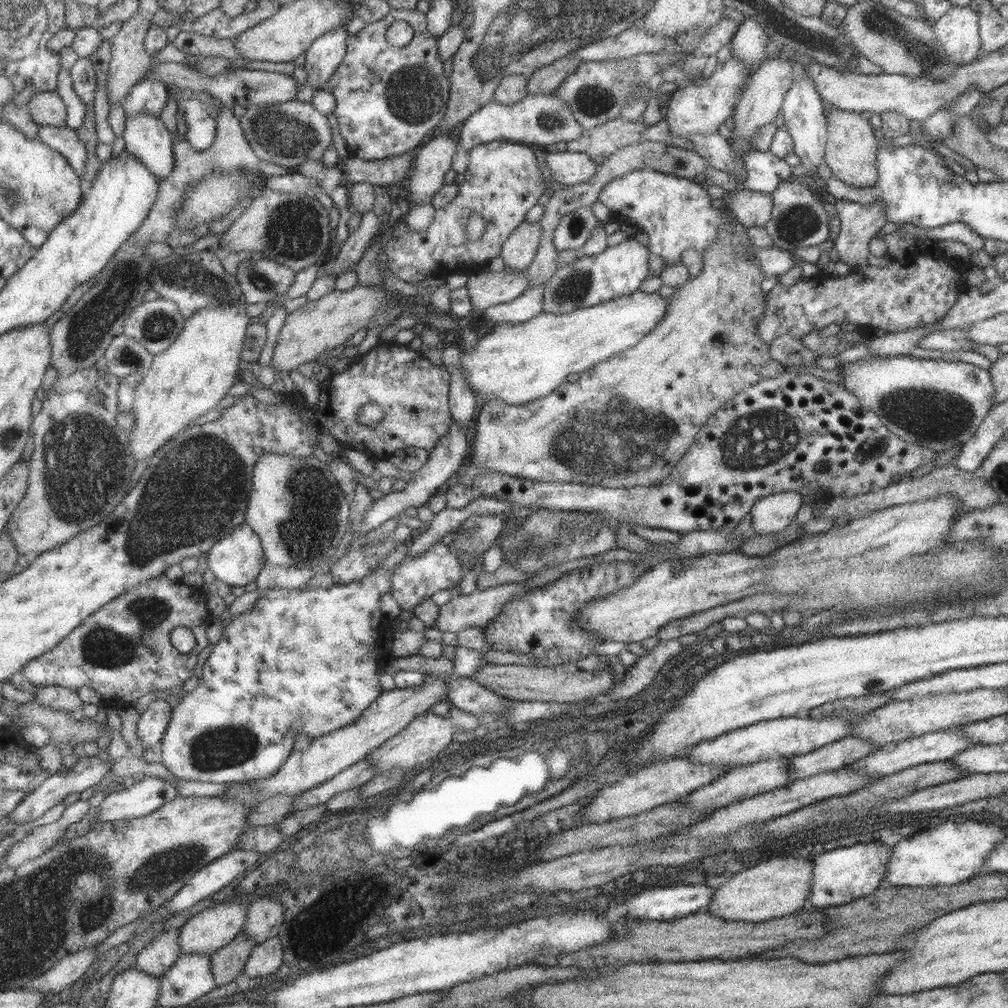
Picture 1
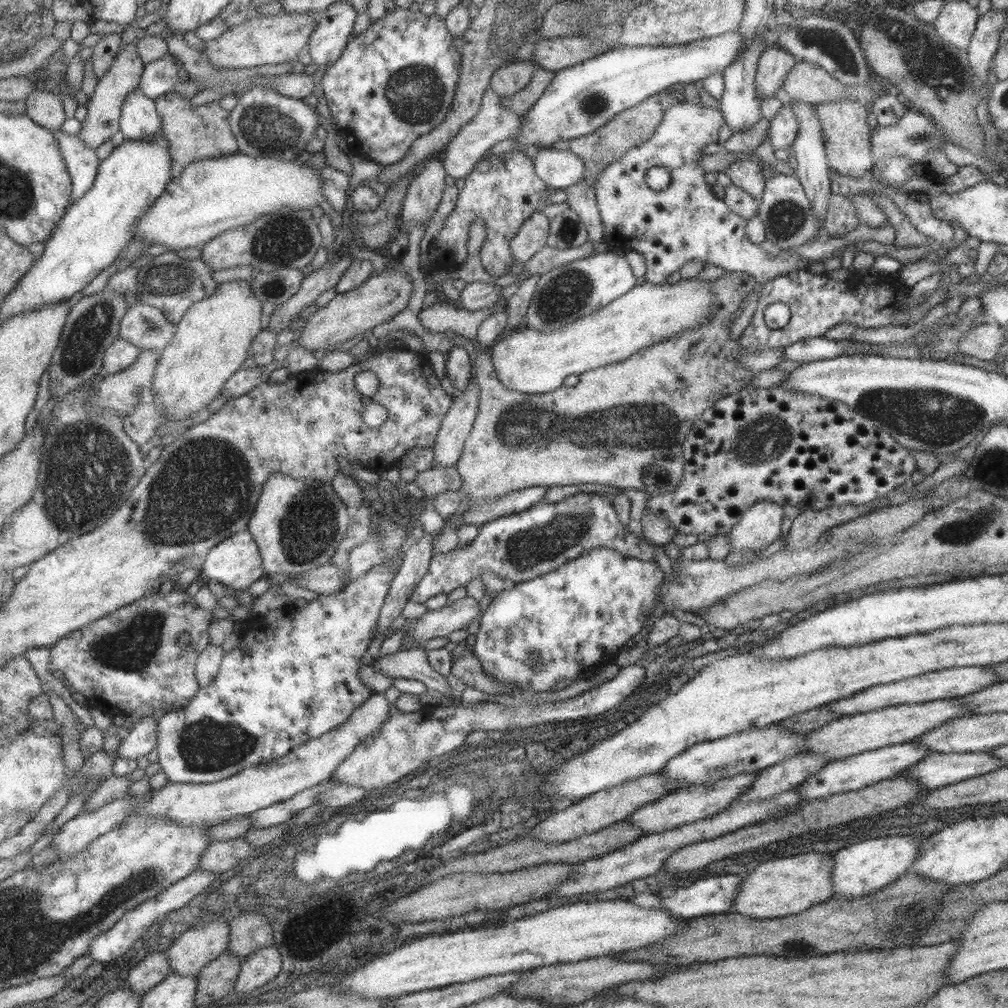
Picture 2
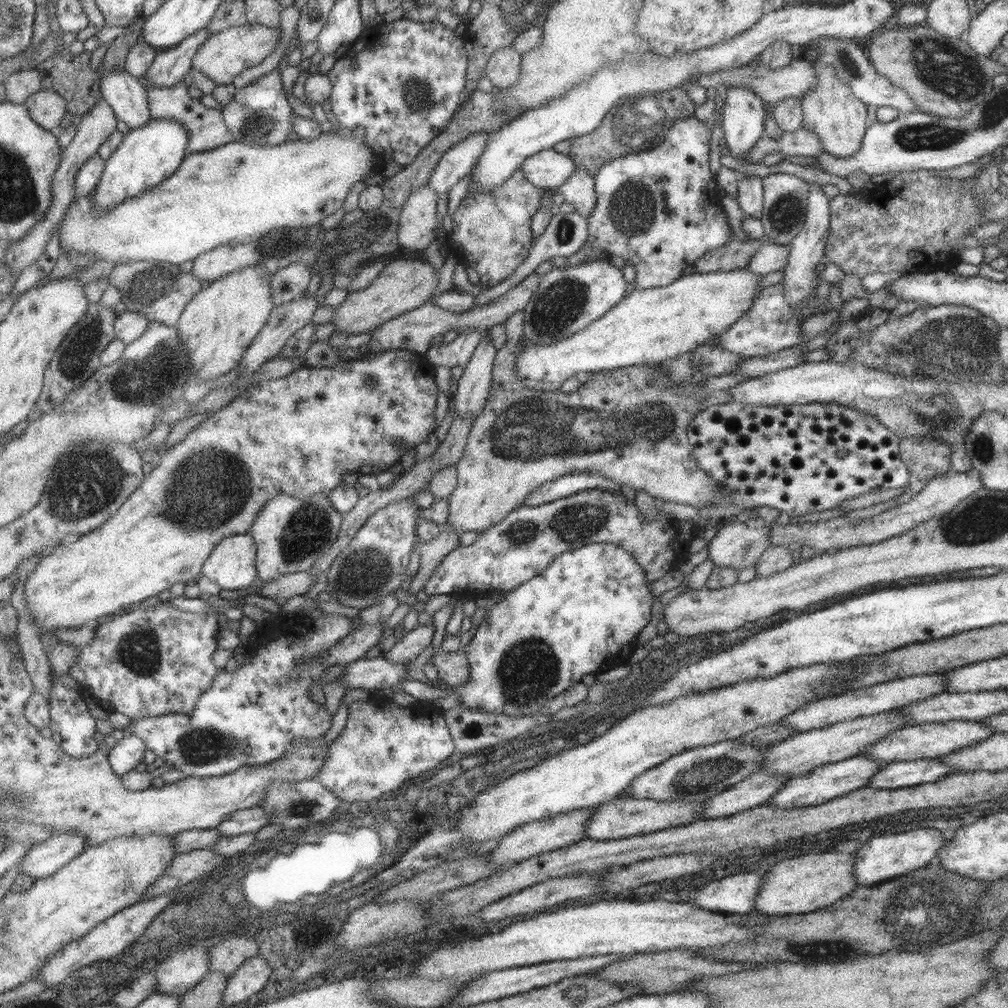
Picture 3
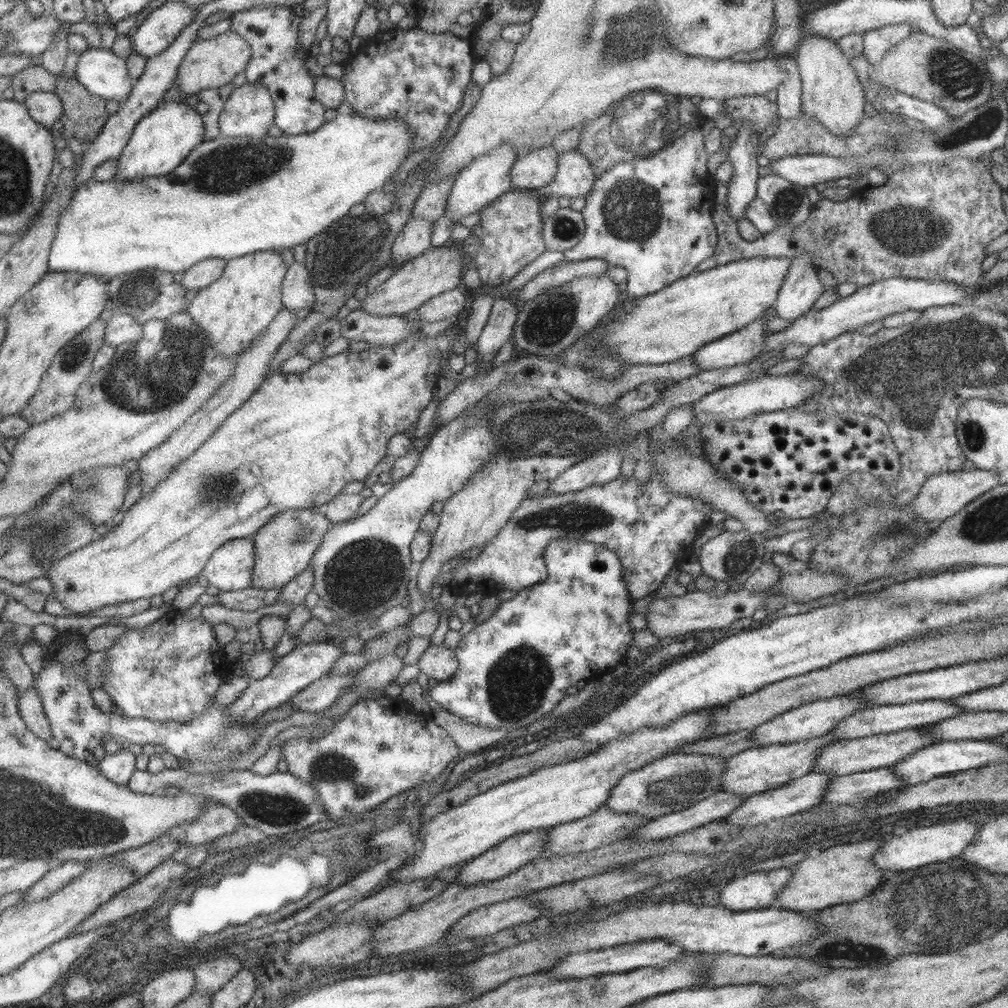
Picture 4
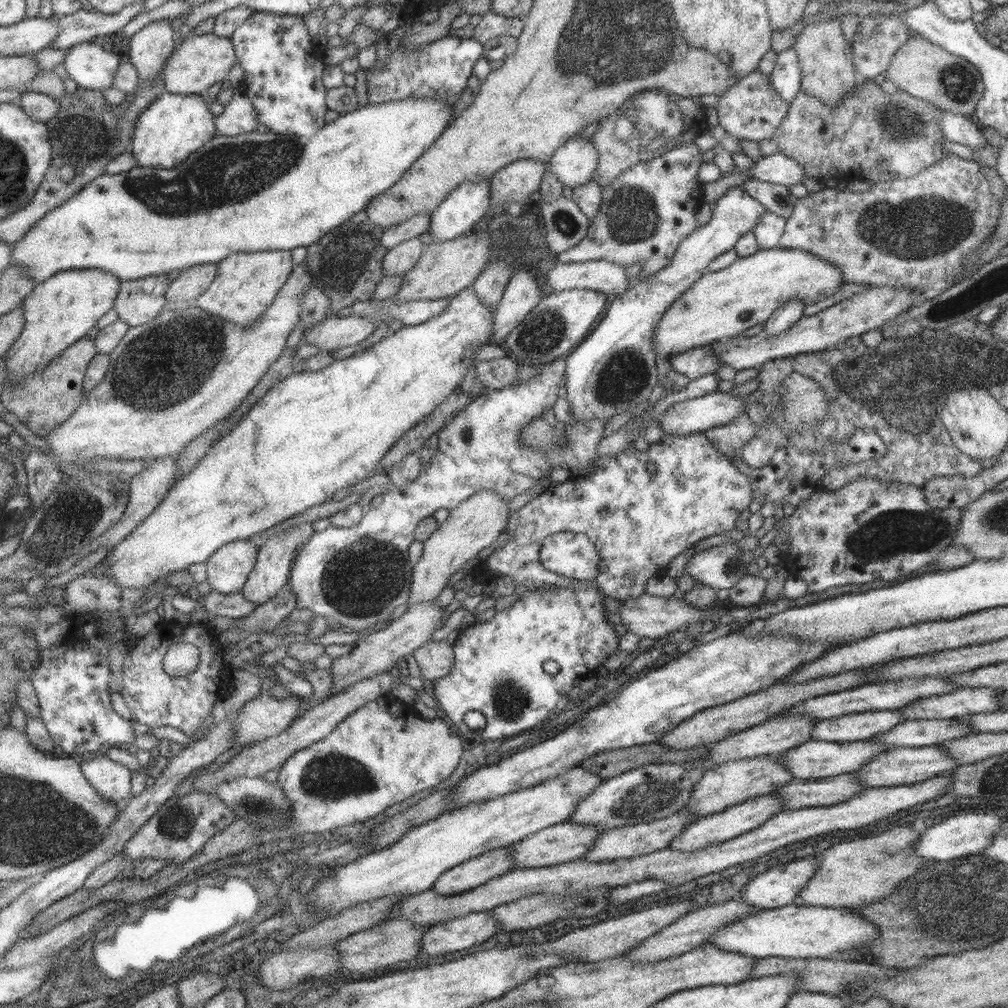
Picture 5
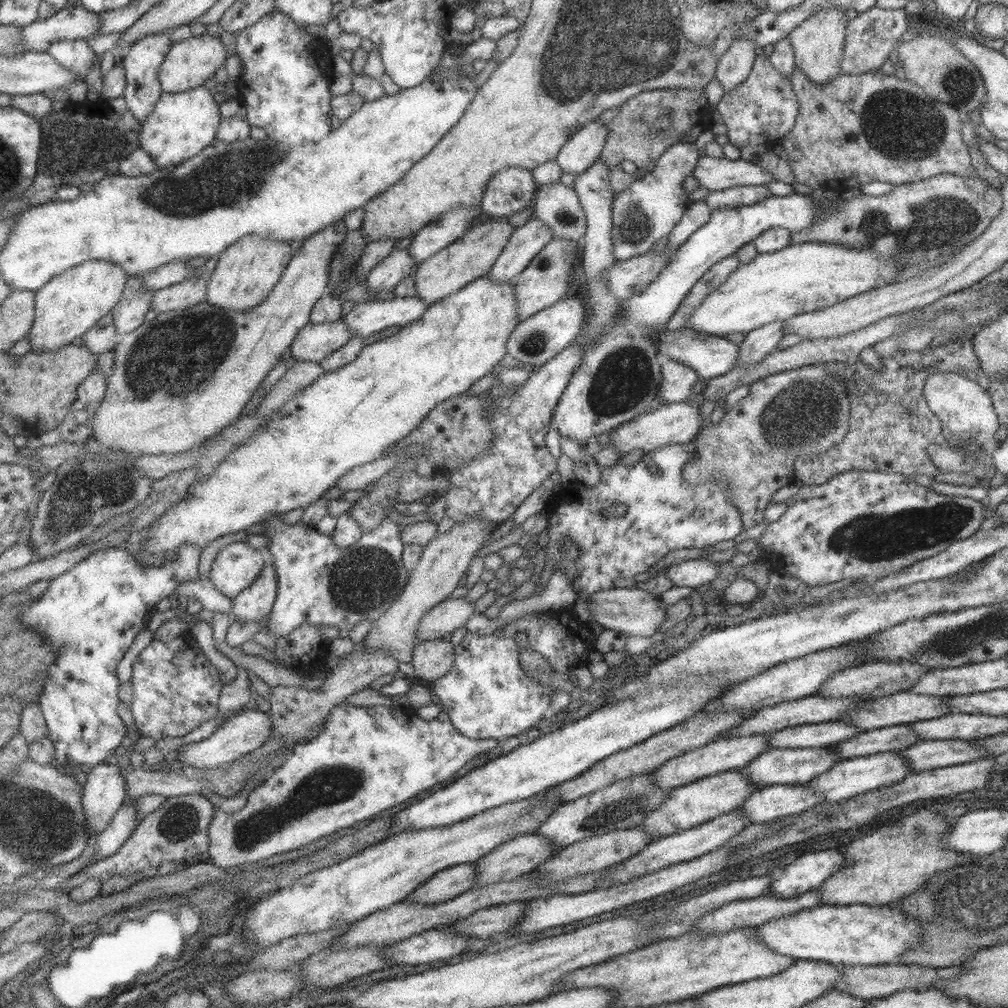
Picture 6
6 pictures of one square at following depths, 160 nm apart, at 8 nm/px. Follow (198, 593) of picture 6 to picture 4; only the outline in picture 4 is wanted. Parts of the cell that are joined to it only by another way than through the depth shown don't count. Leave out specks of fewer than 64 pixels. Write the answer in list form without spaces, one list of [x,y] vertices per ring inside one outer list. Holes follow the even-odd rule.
[[[245,588],[236,591],[220,591],[218,594],[220,604],[230,608],[251,612],[277,601],[279,591],[277,588]]]

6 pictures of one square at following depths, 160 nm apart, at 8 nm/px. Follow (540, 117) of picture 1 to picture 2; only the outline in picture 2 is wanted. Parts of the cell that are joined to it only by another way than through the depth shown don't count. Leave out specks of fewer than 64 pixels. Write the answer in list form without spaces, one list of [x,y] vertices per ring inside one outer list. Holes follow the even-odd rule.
[[[487,87],[483,91],[477,114],[467,124],[464,124],[446,144],[446,147],[442,149],[442,167],[447,176],[454,179],[464,179],[494,144],[506,138],[516,138],[514,134],[522,125],[524,114],[515,114],[510,110],[506,110],[506,108],[502,108],[499,101],[498,94],[495,94],[490,87]]]

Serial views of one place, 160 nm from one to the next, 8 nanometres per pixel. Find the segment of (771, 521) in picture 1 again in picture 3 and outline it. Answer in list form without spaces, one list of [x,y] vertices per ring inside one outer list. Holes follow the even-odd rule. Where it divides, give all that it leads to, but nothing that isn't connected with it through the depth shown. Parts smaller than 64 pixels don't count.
[[[749,517],[742,523],[727,523],[719,526],[711,540],[706,544],[707,559],[709,559],[714,566],[725,568],[731,567],[733,570],[743,570],[749,568],[759,560],[763,551],[770,546],[770,523],[763,521],[763,519]]]

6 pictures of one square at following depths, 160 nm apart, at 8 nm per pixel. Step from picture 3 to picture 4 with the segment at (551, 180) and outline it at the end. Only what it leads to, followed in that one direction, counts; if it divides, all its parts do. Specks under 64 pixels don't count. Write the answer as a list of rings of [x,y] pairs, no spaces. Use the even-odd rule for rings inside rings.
[[[552,145],[517,156],[509,171],[511,186],[535,189],[549,184],[556,171],[557,156]]]

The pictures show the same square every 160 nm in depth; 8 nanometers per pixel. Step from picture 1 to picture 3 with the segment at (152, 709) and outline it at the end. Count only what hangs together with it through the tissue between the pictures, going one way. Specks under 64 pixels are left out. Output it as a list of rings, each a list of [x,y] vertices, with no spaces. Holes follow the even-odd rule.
[[[128,734],[119,740],[115,747],[109,750],[109,760],[114,771],[123,776],[134,771],[143,760],[147,745],[135,734]]]

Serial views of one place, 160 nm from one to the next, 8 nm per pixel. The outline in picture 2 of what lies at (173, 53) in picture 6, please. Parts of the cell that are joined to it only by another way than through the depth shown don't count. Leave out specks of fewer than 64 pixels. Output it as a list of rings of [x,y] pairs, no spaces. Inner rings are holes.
[[[310,12],[279,13],[276,16],[252,15],[249,21],[230,27],[219,38],[206,41],[204,52],[211,64],[219,70],[292,62],[296,55],[305,51],[307,39],[309,40],[317,21]]]

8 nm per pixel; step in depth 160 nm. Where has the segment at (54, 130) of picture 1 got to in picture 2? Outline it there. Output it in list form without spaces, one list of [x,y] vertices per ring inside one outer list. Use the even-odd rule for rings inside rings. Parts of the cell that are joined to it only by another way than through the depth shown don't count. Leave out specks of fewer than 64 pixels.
[[[62,129],[55,131],[55,134],[72,176],[73,194],[70,206],[73,206],[93,188],[102,160],[99,159],[97,149],[87,146],[79,134],[71,136]]]

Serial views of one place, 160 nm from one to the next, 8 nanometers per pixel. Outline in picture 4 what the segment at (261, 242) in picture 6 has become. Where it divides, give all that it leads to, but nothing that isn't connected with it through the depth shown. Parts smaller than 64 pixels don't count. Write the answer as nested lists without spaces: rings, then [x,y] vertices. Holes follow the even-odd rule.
[[[259,251],[227,261],[221,278],[198,291],[187,308],[223,358],[245,353],[281,310],[282,280],[289,267],[277,251]]]

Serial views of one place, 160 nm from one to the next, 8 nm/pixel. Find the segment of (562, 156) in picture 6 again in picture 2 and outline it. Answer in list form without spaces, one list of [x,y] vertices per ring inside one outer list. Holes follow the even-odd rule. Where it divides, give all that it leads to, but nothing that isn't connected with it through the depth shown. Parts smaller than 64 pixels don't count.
[[[581,180],[564,189],[564,193],[568,208],[575,212],[585,225],[588,240],[601,242],[604,228],[600,222],[596,198],[590,184]]]

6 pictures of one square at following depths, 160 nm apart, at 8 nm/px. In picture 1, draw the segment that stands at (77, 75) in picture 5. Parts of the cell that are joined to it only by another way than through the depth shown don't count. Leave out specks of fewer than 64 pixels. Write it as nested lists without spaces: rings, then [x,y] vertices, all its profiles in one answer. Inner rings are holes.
[[[140,112],[126,118],[122,134],[126,151],[141,159],[162,182],[174,169],[174,133],[167,130],[159,115]]]

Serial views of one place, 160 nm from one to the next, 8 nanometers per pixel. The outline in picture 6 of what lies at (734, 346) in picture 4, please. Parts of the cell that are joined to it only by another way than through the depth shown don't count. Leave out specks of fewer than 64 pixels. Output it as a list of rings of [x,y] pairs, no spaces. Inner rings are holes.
[[[658,355],[661,372],[661,384],[657,388],[657,397],[662,400],[662,404],[672,402],[686,402],[692,397],[691,388],[699,377],[691,371],[687,365],[681,365],[666,359],[663,355]]]

